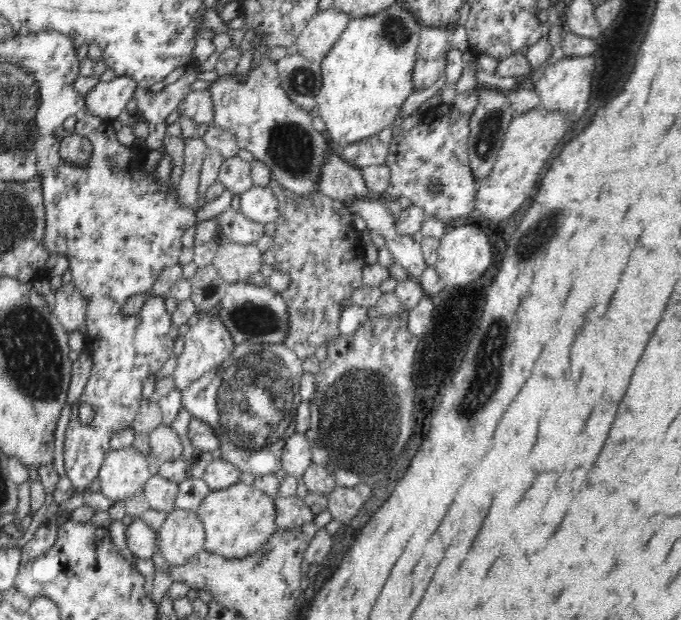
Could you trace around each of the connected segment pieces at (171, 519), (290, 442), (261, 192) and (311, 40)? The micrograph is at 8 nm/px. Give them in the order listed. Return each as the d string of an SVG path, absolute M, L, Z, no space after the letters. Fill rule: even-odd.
M174 508L157 531L157 553L170 566L182 566L203 550L205 529L197 511Z
M296 432L285 442L281 450L281 468L288 475L301 478L305 470L312 464L310 443L305 433Z
M253 185L247 192L239 196L239 212L249 220L268 224L278 218L279 202L270 187Z
M332 7L318 10L295 40L297 54L308 61L322 62L343 34L349 20L346 13Z

